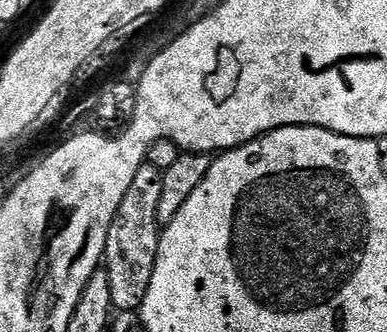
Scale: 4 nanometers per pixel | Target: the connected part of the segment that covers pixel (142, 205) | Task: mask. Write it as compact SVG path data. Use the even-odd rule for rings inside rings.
M147 162L143 163L132 178L119 209L109 223L102 255L103 269L108 273L109 284L113 281L113 271L121 275L121 271L133 271L133 267L141 267L141 263L145 263L145 271L154 269L161 232L157 211L162 192L162 177L160 169Z

